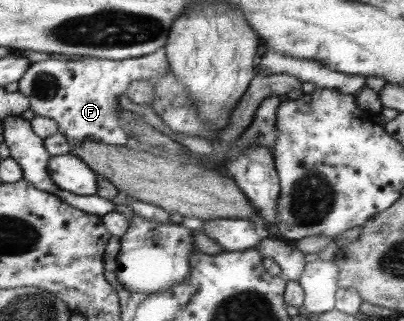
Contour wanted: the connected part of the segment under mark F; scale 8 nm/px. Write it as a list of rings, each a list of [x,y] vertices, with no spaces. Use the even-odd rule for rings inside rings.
[[[160,47],[146,56],[119,61],[96,57],[85,57],[76,60],[49,58],[30,65],[30,68],[18,82],[18,90],[29,98],[31,109],[36,116],[50,117],[58,123],[60,134],[66,136],[70,145],[80,146],[86,140],[92,140],[98,142],[98,144],[108,146],[123,146],[128,137],[119,120],[120,108],[116,103],[116,99],[119,95],[126,95],[126,90],[130,87],[132,81],[145,80],[149,82],[156,75],[164,76],[167,72],[168,64],[164,47]]]

